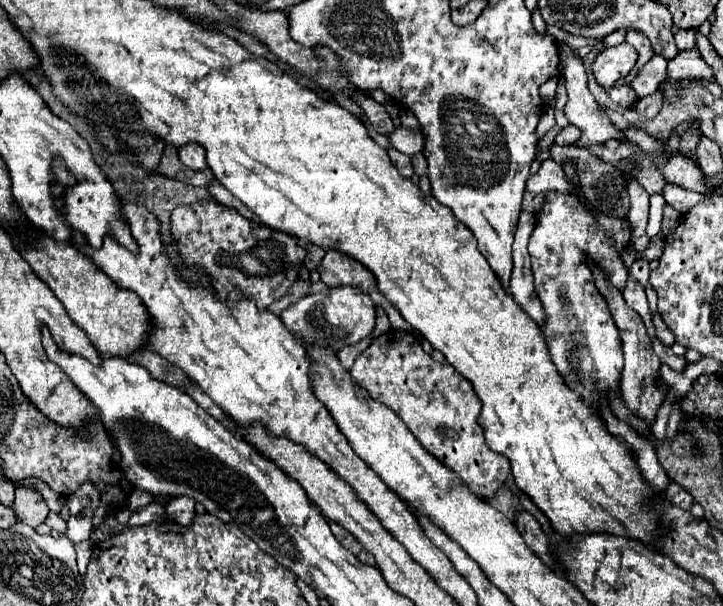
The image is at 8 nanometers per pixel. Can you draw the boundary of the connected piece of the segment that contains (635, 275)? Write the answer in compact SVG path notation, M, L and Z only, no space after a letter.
M637 258L633 262L633 266L629 268L629 274L631 274L633 280L637 280L637 282L641 282L645 286L649 282L649 262L645 258Z

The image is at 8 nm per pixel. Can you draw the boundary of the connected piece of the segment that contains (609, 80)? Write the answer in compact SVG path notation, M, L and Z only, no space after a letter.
M627 42L613 48L605 48L593 62L595 82L601 88L609 90L617 80L625 78L633 70L635 62L637 62L637 52Z

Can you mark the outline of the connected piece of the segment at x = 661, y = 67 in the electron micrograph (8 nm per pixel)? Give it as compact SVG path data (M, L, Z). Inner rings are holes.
M653 56L639 72L637 76L631 80L631 88L639 98L645 98L653 92L659 90L661 82L667 78L667 60L661 56Z

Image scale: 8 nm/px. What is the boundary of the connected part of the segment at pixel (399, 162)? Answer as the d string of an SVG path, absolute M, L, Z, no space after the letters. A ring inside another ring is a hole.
M393 146L387 150L389 152L389 156L391 156L391 162L393 162L393 166L405 176L405 178L411 178L413 176L413 166L411 166L411 156L407 156L407 154L403 154L403 152L399 152L399 150L395 150Z

